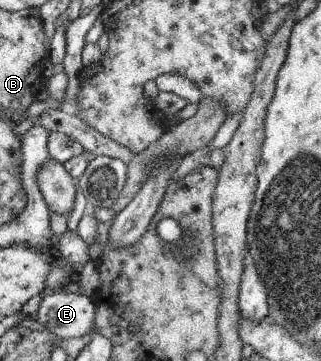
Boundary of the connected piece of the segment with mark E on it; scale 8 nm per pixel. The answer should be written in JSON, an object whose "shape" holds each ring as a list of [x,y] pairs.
{"shape":[[[61,291],[42,292],[37,321],[58,339],[80,338],[94,326],[97,303],[93,298]]]}

